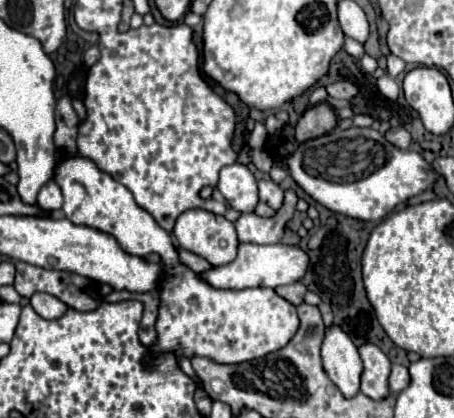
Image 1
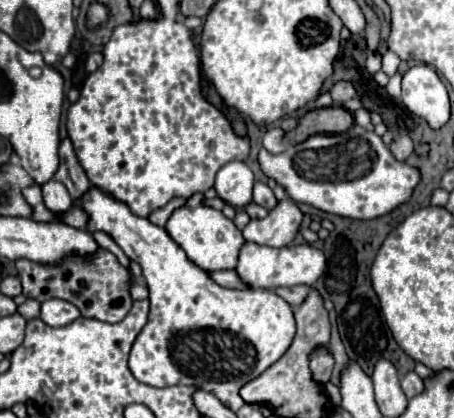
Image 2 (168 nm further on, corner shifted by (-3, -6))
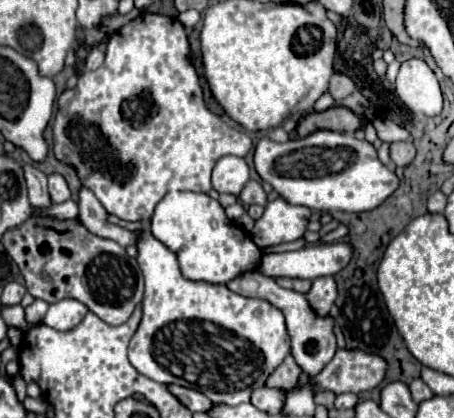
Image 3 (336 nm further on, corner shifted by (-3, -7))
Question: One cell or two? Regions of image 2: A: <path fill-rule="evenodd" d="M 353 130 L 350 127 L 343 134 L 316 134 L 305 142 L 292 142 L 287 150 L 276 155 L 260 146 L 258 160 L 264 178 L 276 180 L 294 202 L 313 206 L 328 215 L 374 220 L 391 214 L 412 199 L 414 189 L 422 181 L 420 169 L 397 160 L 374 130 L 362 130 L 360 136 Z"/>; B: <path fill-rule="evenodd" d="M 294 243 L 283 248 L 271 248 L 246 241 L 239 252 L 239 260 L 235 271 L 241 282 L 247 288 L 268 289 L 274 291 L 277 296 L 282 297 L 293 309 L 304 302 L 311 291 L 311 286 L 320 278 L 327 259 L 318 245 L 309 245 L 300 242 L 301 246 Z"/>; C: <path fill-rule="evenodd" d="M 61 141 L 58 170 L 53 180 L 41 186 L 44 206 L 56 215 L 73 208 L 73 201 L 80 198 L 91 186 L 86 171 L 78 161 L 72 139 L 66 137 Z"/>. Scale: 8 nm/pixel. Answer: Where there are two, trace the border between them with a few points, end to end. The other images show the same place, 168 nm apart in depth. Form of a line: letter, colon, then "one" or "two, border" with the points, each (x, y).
A: one
B: two, border (310, 287), (306, 284), (299, 284), (290, 287), (275, 287), (272, 290)
C: two, border (53, 180), (59, 181), (73, 200)

